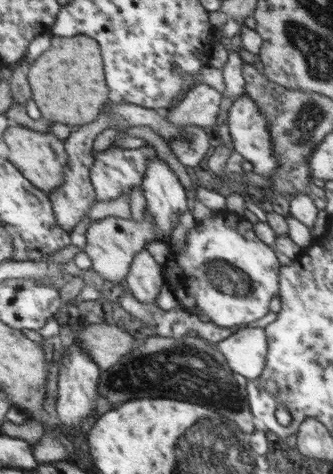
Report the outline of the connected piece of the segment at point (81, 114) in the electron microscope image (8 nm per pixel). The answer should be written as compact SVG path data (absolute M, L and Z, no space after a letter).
M84 34L74 37L53 35L51 41L52 47L29 66L34 99L44 117L52 123L64 123L73 128L86 126L99 117L110 99L101 45L96 38Z

